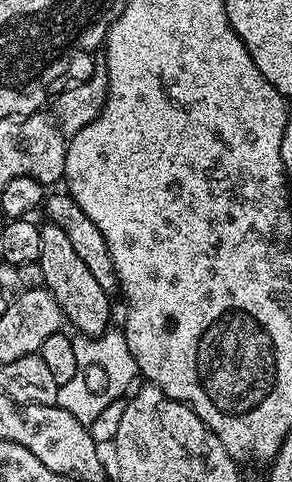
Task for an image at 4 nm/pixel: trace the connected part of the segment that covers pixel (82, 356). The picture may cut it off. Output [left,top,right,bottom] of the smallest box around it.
[56,330,138,425]

